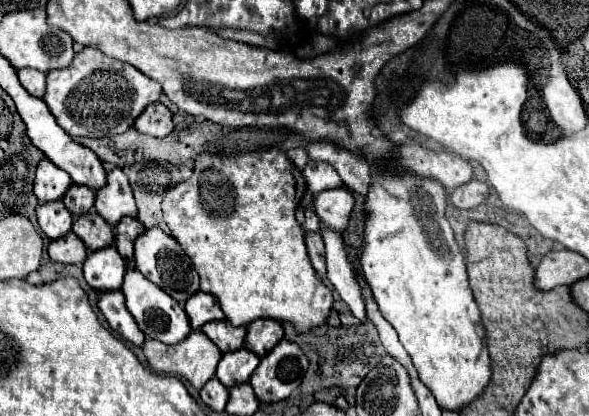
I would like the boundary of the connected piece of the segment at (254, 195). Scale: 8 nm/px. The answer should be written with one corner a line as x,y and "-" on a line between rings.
278,149
236,155
204,153
196,159
194,175
166,191
162,201
164,223
192,259
200,275
200,291
220,301
222,311
234,327
248,325
256,319
276,319
290,321
296,331
306,333
328,323
334,303
332,291
316,275
304,247
304,231
294,217
304,191
304,175

